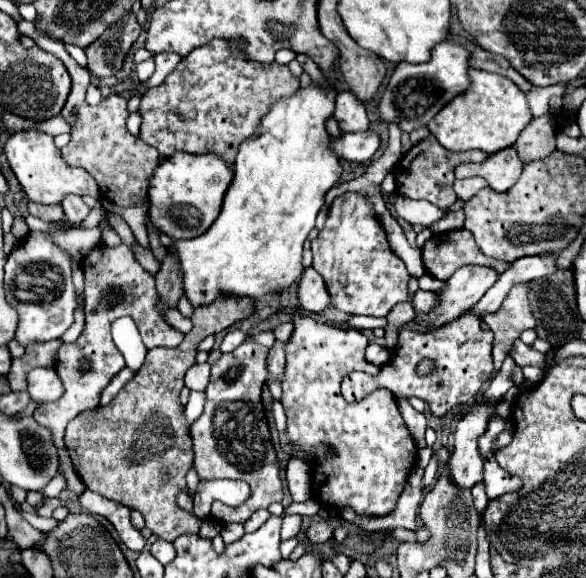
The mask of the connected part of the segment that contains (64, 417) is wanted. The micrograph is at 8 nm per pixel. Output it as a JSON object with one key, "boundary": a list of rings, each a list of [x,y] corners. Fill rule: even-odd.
{"boundary":[[[97,243],[83,257],[83,275],[85,275],[85,329],[75,343],[63,343],[57,351],[55,371],[65,387],[63,395],[57,401],[41,405],[33,417],[41,427],[47,427],[53,435],[53,441],[59,449],[65,449],[65,427],[67,423],[87,409],[95,409],[99,405],[101,391],[109,385],[109,381],[125,367],[125,359],[115,347],[111,339],[111,323],[117,317],[129,315],[141,333],[143,345],[147,349],[155,347],[177,347],[183,341],[183,333],[171,329],[159,315],[159,295],[155,289],[155,279],[135,261],[131,249],[127,245],[107,247],[105,243]],[[83,359],[91,361],[91,371],[81,373],[79,363]]]}

